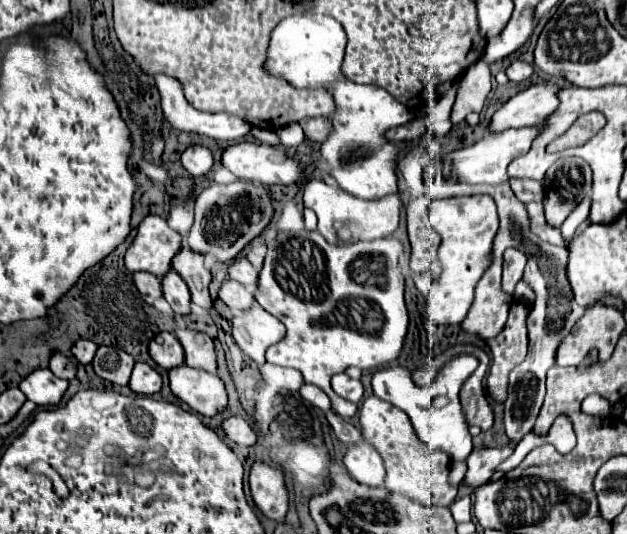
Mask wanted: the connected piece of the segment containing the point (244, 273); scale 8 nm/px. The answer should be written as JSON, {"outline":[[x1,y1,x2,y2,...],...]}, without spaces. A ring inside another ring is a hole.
{"outline":[[246,257,234,259,234,263,228,269,228,275,230,275,230,279,234,279,234,281,242,283,244,287,250,287,250,289,254,289,258,283,258,271,250,265,250,261]]}

